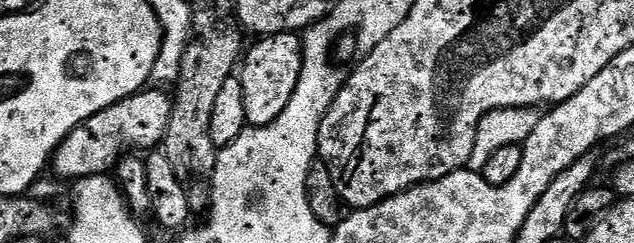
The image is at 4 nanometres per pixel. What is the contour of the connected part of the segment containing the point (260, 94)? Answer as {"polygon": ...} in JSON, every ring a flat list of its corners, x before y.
{"polygon":[[272,33,255,41,258,42,249,46,240,69,244,111,250,125,267,125,292,104,298,80,303,80,302,37,298,33]]}

